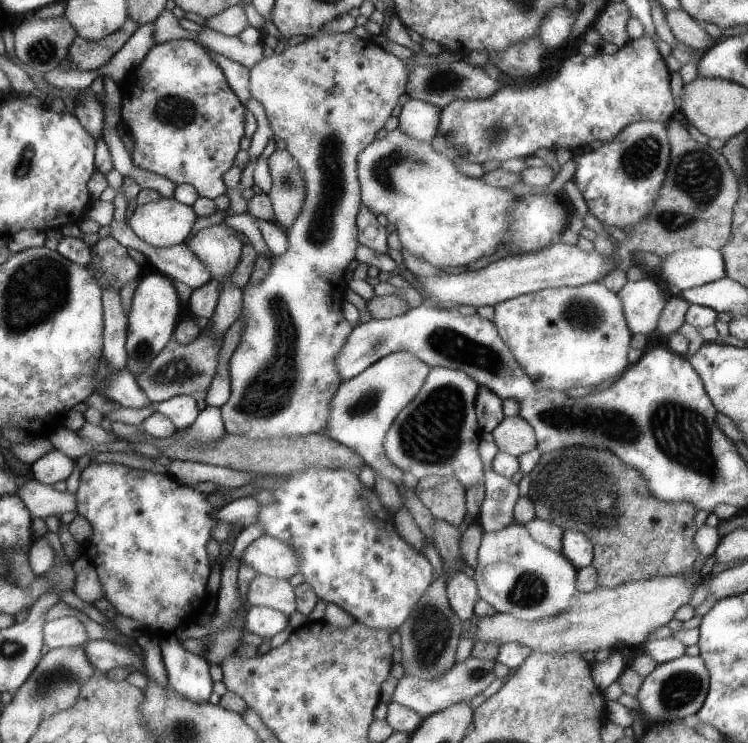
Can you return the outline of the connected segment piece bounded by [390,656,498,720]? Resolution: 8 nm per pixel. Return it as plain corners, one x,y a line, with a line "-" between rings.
471,656
464,662
456,662
445,677
436,678
436,680
430,680
430,682
422,680
422,678
416,678
416,676
404,676
392,692
390,703
396,702
402,707
410,708
424,720
427,720
454,704
461,701
470,701
471,698
476,697
478,692
488,688
498,678
497,673
494,672
494,664
496,664
495,660
488,661

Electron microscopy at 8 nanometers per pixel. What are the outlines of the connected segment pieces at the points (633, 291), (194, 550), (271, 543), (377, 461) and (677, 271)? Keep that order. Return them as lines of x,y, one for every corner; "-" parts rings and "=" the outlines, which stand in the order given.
646,276
638,282
627,282
617,295
622,300
630,331
648,335
657,329
669,294
656,280
=
90,463
80,476
80,484
78,486
78,491
75,494
76,514
84,516
84,518
90,522
93,531
92,537
83,545
83,555
96,569
102,595
110,604
112,604
112,606
114,606
116,612
125,617
137,620
144,630
151,634
157,634
160,637
176,633
176,631
183,626
190,625
192,619
196,619
203,614
209,603
210,597
214,594
214,592
206,590
208,576
210,576
210,558
208,558
208,552
206,552
206,544
208,544
208,540
212,538
213,531
218,525
218,521
210,516
210,512
219,506
218,504
212,504
210,502
210,496
208,500
207,494
190,488
190,485
184,486
184,484
178,484
178,482
172,480
170,476
155,474
146,469
131,468
130,466
116,463
=
262,535
251,542
240,557
255,573
289,580
298,573
300,563
293,548
278,538
=
398,350
383,357
381,361
374,362
369,369
364,370
351,380
342,381
338,386
337,396
333,400
333,414
330,417
330,426
322,430
324,437
344,444
347,448
356,452
367,464
370,464
377,474
392,480
398,488
402,502
416,520
422,530
426,541
433,543
432,524
436,518
428,510
422,501
416,496
415,491
406,490
402,486
404,472
396,468
384,454
383,441
388,428
396,419
396,416
408,405
422,390
432,366
424,360
416,358
412,352
=
710,246
682,248
666,254
666,258
660,260
660,271
652,271
651,274
667,286
677,286
680,291
726,277
726,262
722,252

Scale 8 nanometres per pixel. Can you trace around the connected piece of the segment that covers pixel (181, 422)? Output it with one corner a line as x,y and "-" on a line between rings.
177,395
158,403
156,411
170,418
177,430
193,425
201,415
197,400
187,395

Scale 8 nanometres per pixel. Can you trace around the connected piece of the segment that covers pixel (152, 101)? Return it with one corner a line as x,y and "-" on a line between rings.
172,39
167,42
155,44
148,54
144,56
144,60
140,62
138,68
136,68
126,79
122,88
122,114
121,122
123,122
129,132
132,132
134,136
134,152
130,155
130,159
139,168
148,170
149,172
154,172
164,178
168,178
170,182
174,184
190,184
196,188
199,197
207,197
210,199
215,199
216,197
226,193
226,186
222,180
224,172
230,170
234,165
234,160
236,160
236,154
240,151
240,140
244,136
244,102
238,100
240,97
233,88
230,88
226,78
224,77
224,72
222,68
214,62
210,52
201,43
189,40
189,39

